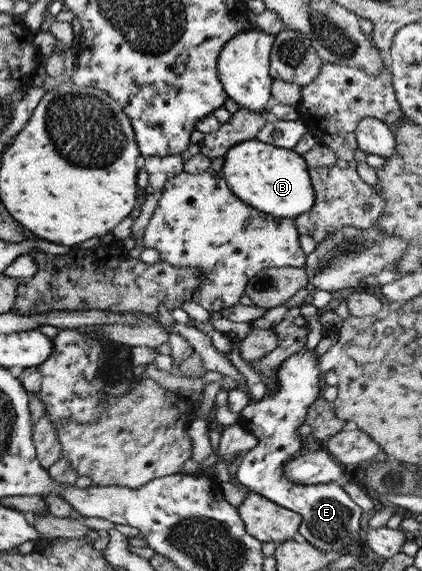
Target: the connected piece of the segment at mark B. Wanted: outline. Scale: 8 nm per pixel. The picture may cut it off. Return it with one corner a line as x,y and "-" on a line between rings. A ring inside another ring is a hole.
252,140
240,141
231,146
223,156
221,177
226,181
228,188
245,205
259,210
261,213
273,214
276,218
294,218
305,213
314,202
314,191
310,180
310,170
305,165
304,159
292,149
272,146
266,142

